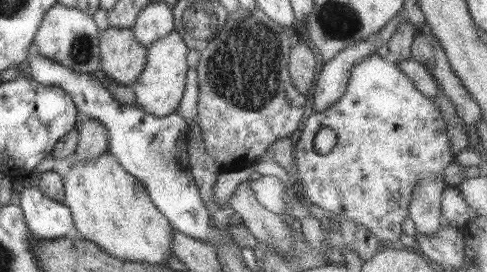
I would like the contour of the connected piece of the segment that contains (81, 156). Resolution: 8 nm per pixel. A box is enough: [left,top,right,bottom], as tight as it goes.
[72,116,109,161]

